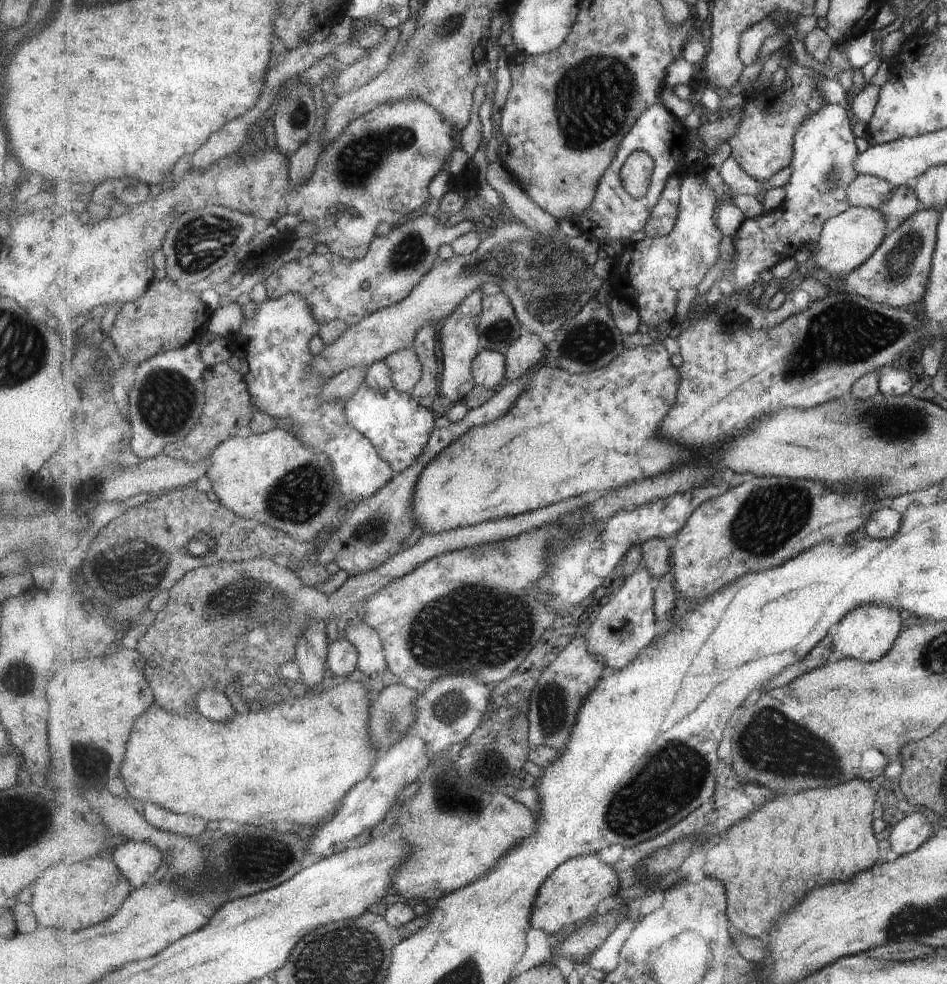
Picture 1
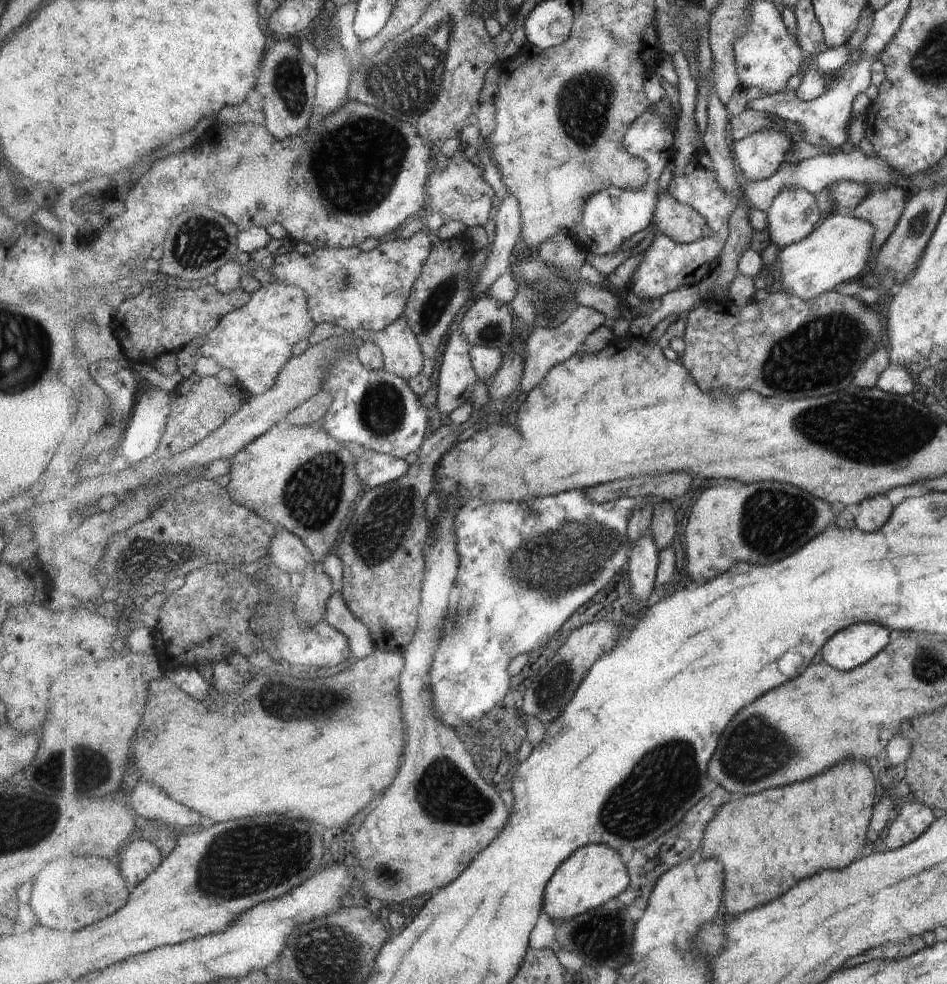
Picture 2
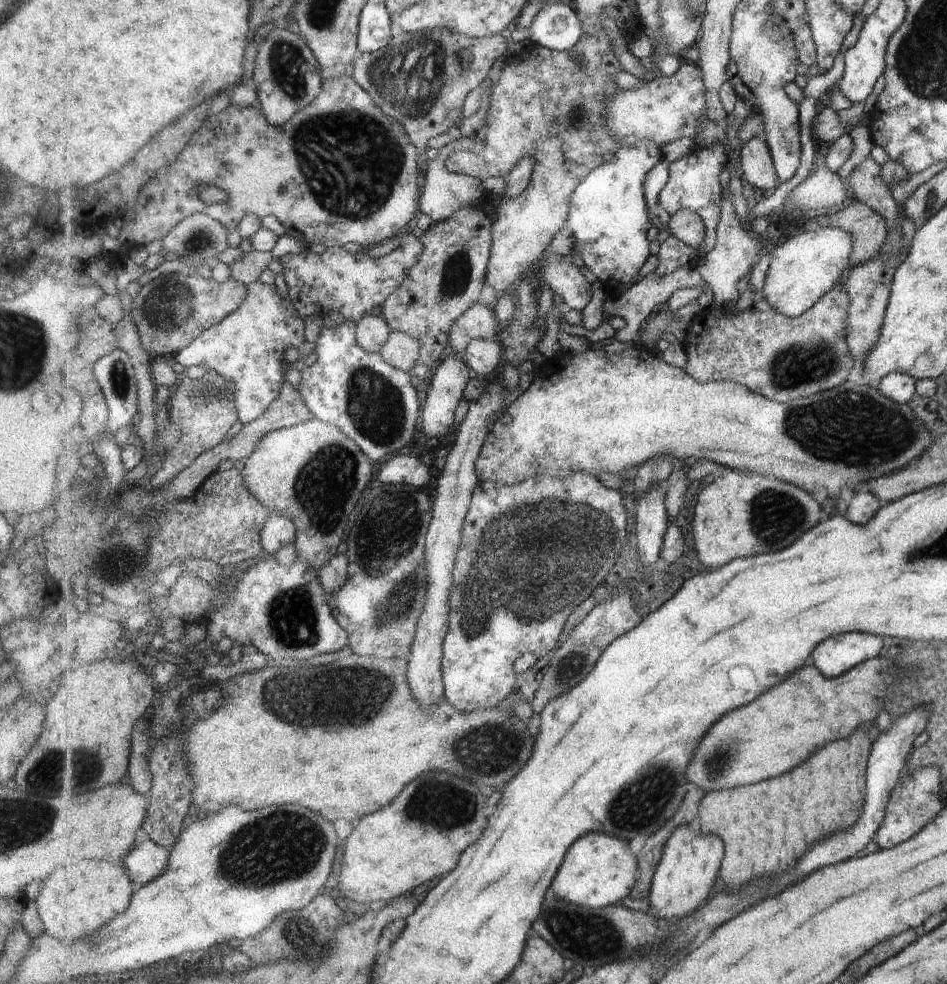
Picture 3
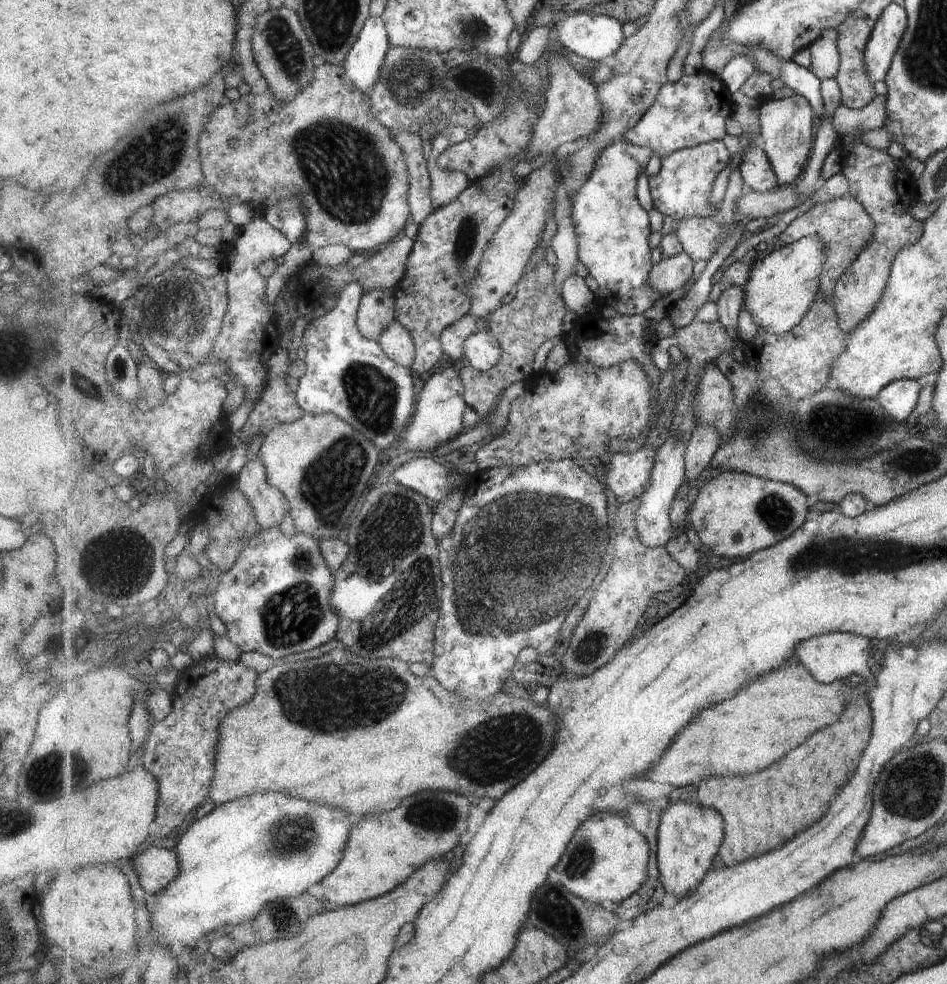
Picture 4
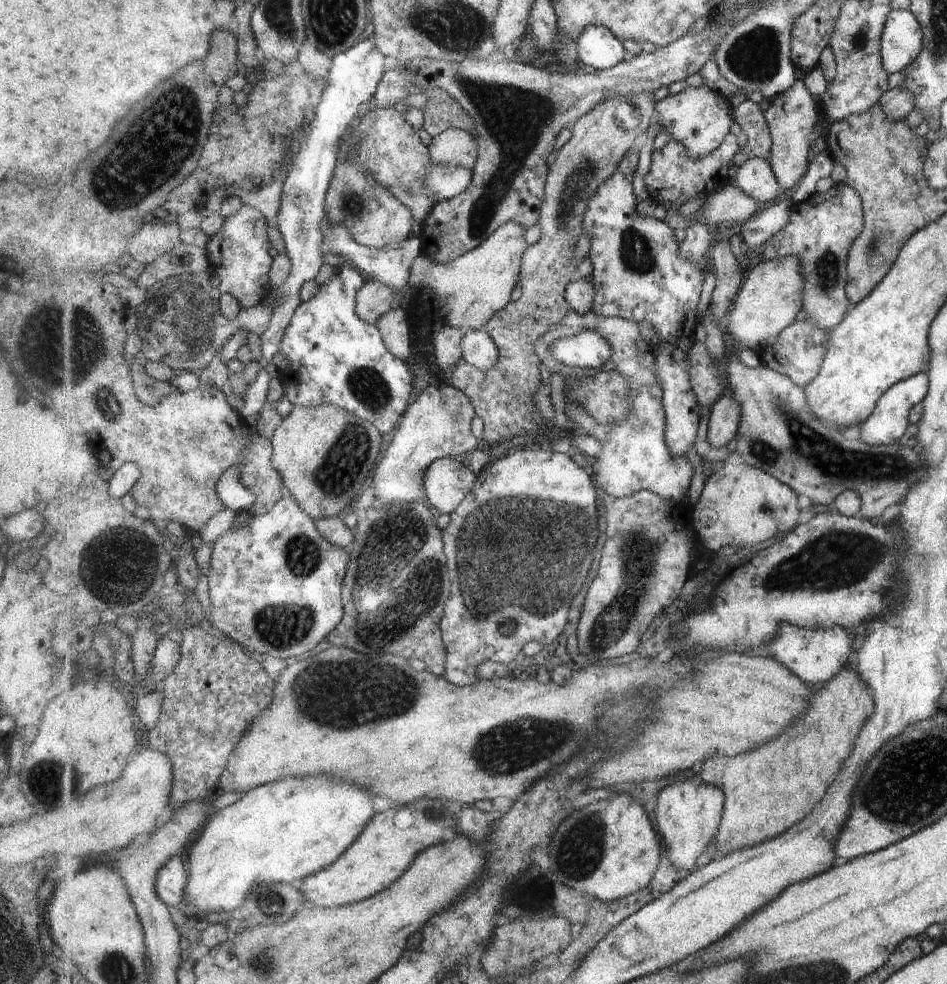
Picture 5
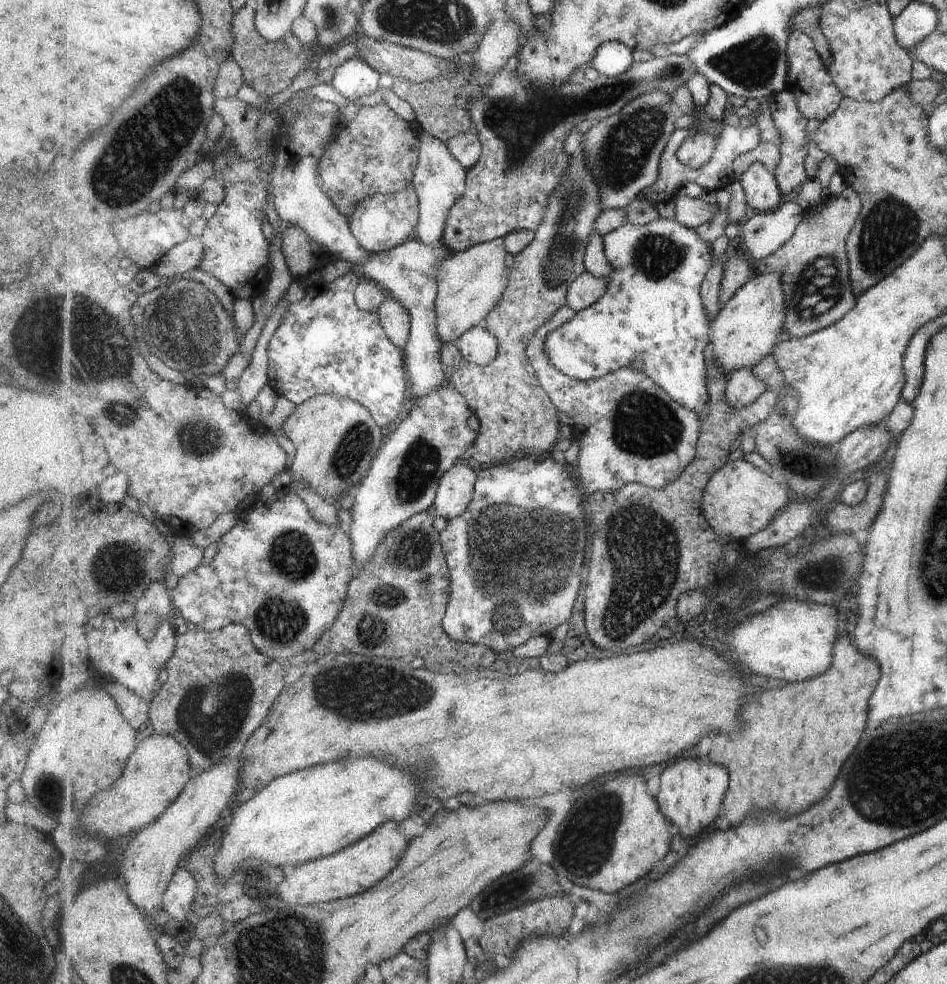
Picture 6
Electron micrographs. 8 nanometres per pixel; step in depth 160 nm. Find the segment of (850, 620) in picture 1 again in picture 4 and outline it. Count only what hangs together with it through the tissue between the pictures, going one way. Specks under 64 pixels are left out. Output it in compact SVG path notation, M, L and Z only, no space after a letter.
M821 634L815 636L813 640L807 640L797 648L796 657L799 662L803 663L812 673L817 676L817 680L831 684L835 680L853 679L853 674L865 674L867 672L867 660L869 660L869 642L863 636L855 634Z

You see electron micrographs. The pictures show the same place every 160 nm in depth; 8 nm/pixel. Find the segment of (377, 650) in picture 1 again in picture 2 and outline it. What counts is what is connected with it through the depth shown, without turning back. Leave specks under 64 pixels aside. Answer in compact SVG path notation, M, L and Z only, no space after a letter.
M336 586L333 596L327 600L326 622L348 637L352 659L359 661L369 658L377 649L373 638L370 638L367 626L360 622L347 607L341 586Z

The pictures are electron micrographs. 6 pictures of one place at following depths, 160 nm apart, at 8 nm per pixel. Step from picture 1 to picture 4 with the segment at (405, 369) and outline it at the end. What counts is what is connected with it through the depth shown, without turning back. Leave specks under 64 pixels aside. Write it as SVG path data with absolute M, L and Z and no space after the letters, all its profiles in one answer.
M399 321L394 323L378 338L377 342L385 354L397 364L411 369L416 359L416 344L412 334Z

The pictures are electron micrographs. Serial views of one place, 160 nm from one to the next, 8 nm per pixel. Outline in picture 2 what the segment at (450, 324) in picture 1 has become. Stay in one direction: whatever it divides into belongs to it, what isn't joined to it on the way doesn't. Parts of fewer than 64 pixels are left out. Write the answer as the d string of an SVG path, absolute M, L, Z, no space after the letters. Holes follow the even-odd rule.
M509 192L502 198L503 204L495 210L495 228L496 237L492 242L491 247L488 249L488 259L480 272L480 276L476 280L474 290L474 300L481 296L488 296L491 291L491 286L504 276L506 273L511 273L511 257L517 256L514 254L515 244L521 239L521 212L519 200L515 194ZM456 324L449 344L443 350L439 404L437 410L445 422L457 408L469 403L475 384L481 379L473 368L469 350L471 345Z

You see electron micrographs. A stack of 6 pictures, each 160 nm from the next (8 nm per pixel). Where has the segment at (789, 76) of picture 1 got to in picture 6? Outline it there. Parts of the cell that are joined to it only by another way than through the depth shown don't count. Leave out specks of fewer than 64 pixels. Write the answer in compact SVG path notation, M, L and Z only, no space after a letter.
M755 162L745 172L740 183L746 194L750 213L773 212L781 206L783 192L774 174L761 162Z

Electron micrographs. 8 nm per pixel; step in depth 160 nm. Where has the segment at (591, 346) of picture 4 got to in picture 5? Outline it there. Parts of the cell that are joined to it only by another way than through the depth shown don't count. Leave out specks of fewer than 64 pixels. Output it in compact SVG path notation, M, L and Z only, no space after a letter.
M571 309L567 312L567 316L561 320L560 325L551 328L552 330L547 335L535 343L537 354L550 371L559 371L568 383L595 376L600 369L572 367L561 362L552 353L552 346L556 341L579 335L586 330L593 330L597 331L609 343L609 346L612 346L611 358L601 367L601 370L618 369L632 384L630 391L632 411L620 423L602 425L582 405L568 401L565 404L566 415L573 420L573 424L577 424L578 430L581 433L594 436L603 444L601 452L595 458L592 466L601 488L607 494L622 499L641 491L651 491L661 498L667 499L673 505L681 505L681 508L690 509L687 492L689 492L693 468L691 468L691 464L686 462L685 455L673 457L669 452L664 435L667 424L664 410L664 388L657 374L654 349L641 336L639 326L631 320L625 320L625 318L597 316L595 312L591 311L581 314L575 309Z

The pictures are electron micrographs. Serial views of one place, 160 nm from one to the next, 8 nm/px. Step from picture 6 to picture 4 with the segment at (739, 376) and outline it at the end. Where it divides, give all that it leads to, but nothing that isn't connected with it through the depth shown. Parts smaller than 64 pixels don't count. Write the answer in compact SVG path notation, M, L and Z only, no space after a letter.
M715 427L693 430L685 451L686 482L697 480L701 472L712 464L713 457L723 443L720 432Z

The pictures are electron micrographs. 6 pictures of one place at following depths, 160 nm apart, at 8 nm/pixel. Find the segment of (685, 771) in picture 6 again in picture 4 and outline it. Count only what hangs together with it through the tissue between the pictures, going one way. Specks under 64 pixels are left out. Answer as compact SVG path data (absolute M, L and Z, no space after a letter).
M678 802L671 805L661 817L658 828L658 867L664 889L675 898L686 899L699 888L708 872L713 870L715 858L725 840L724 820L718 810L696 807Z

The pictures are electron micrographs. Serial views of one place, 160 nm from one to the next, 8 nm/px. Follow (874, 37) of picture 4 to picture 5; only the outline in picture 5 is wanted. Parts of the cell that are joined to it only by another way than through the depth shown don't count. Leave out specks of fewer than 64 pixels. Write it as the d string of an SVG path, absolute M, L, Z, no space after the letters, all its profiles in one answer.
M907 10L889 12L881 35L881 61L890 75L903 70L913 62L921 48L921 26Z

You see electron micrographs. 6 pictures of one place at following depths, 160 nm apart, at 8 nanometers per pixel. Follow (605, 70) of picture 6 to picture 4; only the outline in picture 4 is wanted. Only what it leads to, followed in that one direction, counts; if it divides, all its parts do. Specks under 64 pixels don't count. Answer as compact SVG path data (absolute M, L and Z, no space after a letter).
M597 12L567 14L550 29L553 32L553 40L557 40L563 47L592 61L603 62L609 54L613 52L617 54L621 45L627 40L623 23L618 18Z

